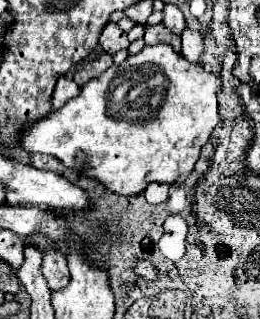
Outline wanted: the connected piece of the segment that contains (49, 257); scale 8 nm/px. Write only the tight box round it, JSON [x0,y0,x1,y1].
[42,248,70,290]

